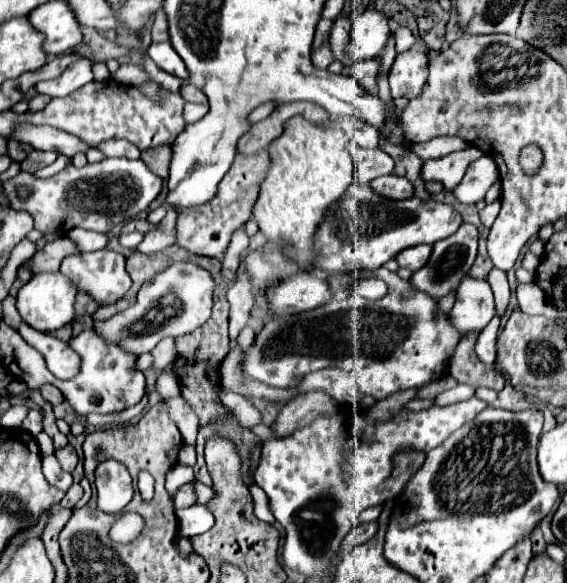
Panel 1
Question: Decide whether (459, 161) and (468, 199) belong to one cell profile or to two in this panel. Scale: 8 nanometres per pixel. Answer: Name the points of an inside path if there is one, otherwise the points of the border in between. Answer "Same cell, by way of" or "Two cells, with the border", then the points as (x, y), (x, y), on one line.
Two cells, with the border (452, 191), (465, 176), (465, 171), (469, 168), (469, 165), (473, 164), (473, 161), (480, 159), (484, 154)

